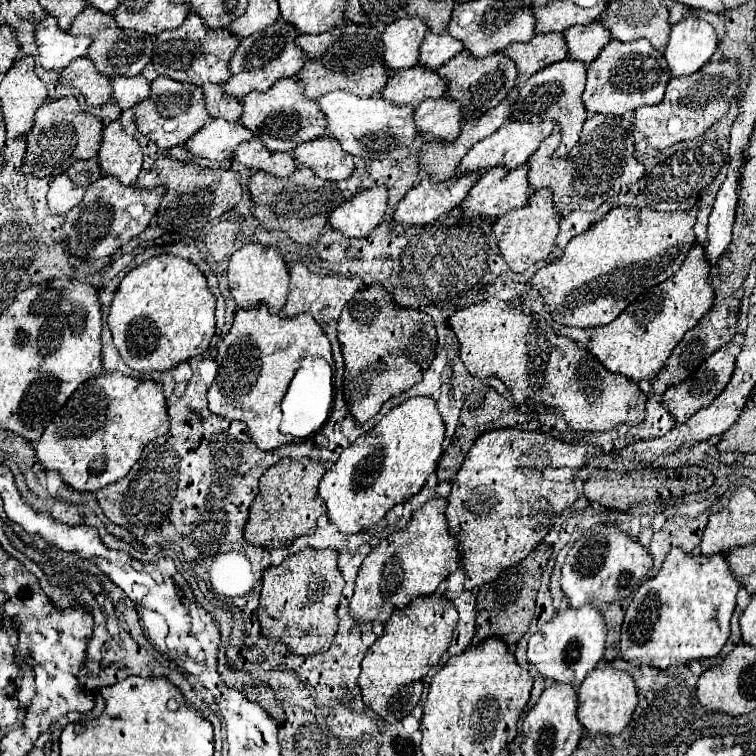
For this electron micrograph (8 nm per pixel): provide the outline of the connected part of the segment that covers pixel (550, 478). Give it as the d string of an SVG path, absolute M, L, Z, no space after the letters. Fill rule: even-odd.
M514 428L490 430L474 442L456 474L452 492L448 496L448 506L444 510L444 516L448 518L448 532L458 540L460 566L466 572L466 590L482 588L484 584L496 580L502 570L516 566L538 544L544 542L544 536L554 526L554 518L574 506L578 500L574 480L580 460L584 458L576 458L572 452L568 452L568 448L570 444L556 440L546 432L526 432Z

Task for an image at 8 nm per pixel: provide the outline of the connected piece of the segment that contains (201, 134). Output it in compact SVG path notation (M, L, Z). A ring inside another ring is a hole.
M212 120L200 128L184 146L194 158L222 162L226 158L232 158L232 152L240 142L250 138L252 132L248 132L240 122L228 124L226 120Z

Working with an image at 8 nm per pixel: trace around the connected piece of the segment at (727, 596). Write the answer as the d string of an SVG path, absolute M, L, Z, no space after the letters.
M674 548L666 556L660 572L640 584L628 606L620 636L620 658L634 666L654 666L660 670L690 664L692 660L716 658L730 636L730 618L736 606L738 588L740 586L736 584L724 556L694 556Z

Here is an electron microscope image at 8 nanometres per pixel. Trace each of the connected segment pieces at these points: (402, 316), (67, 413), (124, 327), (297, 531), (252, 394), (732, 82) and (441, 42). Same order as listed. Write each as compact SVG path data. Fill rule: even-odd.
M380 286L360 290L340 314L338 342L344 356L344 400L356 424L366 424L382 404L418 384L436 356L436 328L422 312L396 308Z
M102 372L102 376L92 378L80 386L70 400L60 408L56 418L46 426L42 438L36 444L36 458L44 470L56 470L64 484L76 492L98 492L108 484L124 478L130 468L140 460L146 444L164 436L170 428L168 412L164 404L162 386L150 380L128 378L120 372Z
M154 256L148 262L134 268L130 274L126 274L124 280L120 282L120 288L114 294L112 308L108 314L108 326L112 330L114 346L120 358L132 370L140 374L166 372L176 368L180 362L188 362L206 352L216 330L214 306L216 300L208 292L208 284L202 272L192 262L174 256Z
M280 460L280 464L268 468L260 478L258 494L248 508L244 540L262 548L284 548L296 538L312 534L316 530L316 520L326 514L324 502L316 496L322 476L324 466L314 460Z
M262 304L254 310L238 310L232 330L218 346L218 376L208 390L210 412L228 420L246 422L248 434L260 450L274 450L284 444L292 444L292 436L284 436L278 430L280 402L298 370L300 360L306 356L320 356L328 364L334 362L330 342L310 314L288 318L270 314Z
M714 58L708 64L704 64L700 72L694 72L692 76L670 78L664 100L656 106L636 108L632 126L640 130L644 138L648 138L648 144L652 148L658 150L668 148L682 140L694 140L696 136L702 136L716 118L726 114L728 100L736 98L738 90L740 90L740 80L738 80L736 62L724 62Z
M428 32L420 44L418 64L426 70L436 70L440 68L440 64L446 64L452 56L460 52L460 40L452 40L452 36L448 36L446 32L442 32L440 36L432 36Z

